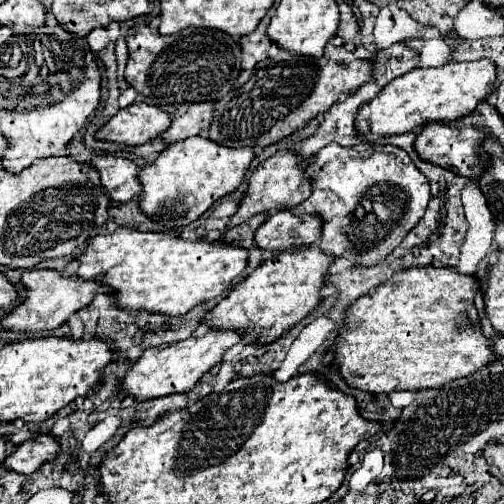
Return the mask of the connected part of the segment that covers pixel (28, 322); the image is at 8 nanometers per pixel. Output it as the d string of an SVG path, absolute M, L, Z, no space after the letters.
M26 269L22 281L28 289L28 295L22 305L18 305L10 315L2 319L4 329L12 331L50 331L60 327L70 315L92 303L96 289L102 287L102 281L86 281L80 277L64 277L56 269Z

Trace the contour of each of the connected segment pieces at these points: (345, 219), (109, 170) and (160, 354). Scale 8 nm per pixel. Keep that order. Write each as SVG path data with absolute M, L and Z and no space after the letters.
M330 143L310 159L306 173L314 181L312 195L304 203L300 203L294 213L318 213L324 219L322 241L318 243L318 247L328 255L346 257L358 265L380 263L384 255L388 255L418 223L430 199L426 175L412 163L404 149L394 145L366 145L366 149L356 155L356 147L342 147L338 143Z
M112 153L94 155L90 165L100 171L102 187L114 201L126 203L132 197L140 195L140 179L138 179L138 165L126 157L118 157Z
M208 329L202 337L188 337L184 341L176 341L170 343L168 347L154 347L142 353L142 357L134 363L134 367L126 373L124 381L122 381L122 389L144 401L144 399L152 399L152 397L162 397L162 395L170 395L170 393L188 393L194 389L194 385L198 383L198 379L210 371L214 365L218 365L224 357L224 353L240 343L244 339L242 333L234 331L234 329Z

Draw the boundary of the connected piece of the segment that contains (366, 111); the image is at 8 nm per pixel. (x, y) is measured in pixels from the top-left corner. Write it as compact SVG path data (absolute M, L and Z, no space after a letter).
M480 59L470 63L448 63L434 69L412 69L392 83L388 83L372 103L360 107L356 115L356 129L364 141L376 141L386 135L400 135L432 121L456 121L472 113L478 103L486 101L494 89L496 65L494 61Z

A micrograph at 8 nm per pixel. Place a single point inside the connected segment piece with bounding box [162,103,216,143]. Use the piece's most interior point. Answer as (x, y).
(195, 120)

